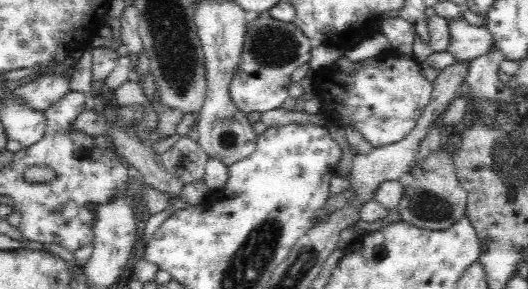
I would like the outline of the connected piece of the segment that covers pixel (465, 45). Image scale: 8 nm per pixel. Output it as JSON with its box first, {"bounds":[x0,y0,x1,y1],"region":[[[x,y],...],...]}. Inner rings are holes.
{"bounds":[446,16,492,62],"region":[[[482,16],[483,24],[479,26],[471,25],[463,17],[446,19],[450,32],[446,51],[455,57],[455,61],[471,62],[492,47],[492,34],[487,22],[484,23],[486,17]]]}

